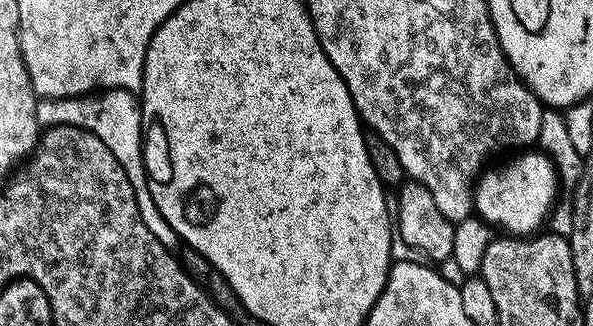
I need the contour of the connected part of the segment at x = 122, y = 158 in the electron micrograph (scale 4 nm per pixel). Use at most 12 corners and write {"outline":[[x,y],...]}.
{"outline":[[108,88],[36,100],[40,128],[91,131],[137,177],[142,106],[134,92]]}

